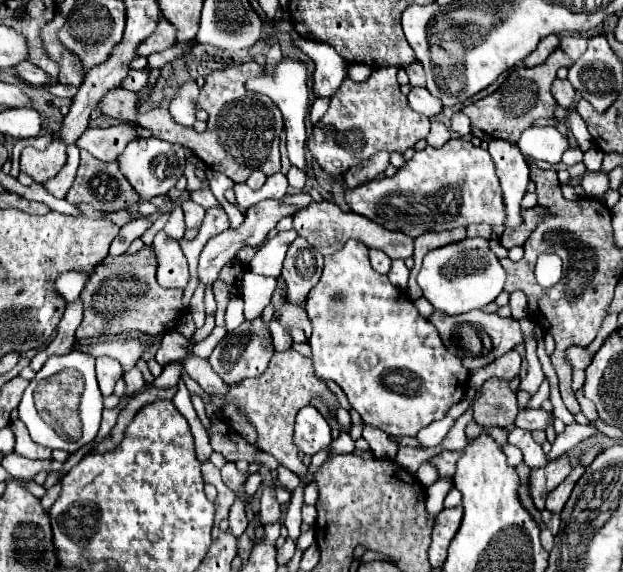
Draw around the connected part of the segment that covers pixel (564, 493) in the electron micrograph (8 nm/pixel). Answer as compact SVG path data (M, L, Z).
M582 464L574 466L574 470L570 472L570 478L566 478L566 480L562 482L562 486L554 488L554 490L548 494L546 508L548 508L550 512L562 512L562 508L564 508L566 500L570 498L570 492L572 492L574 484L578 482L578 478L580 478L582 474L584 474L584 466L582 466Z

